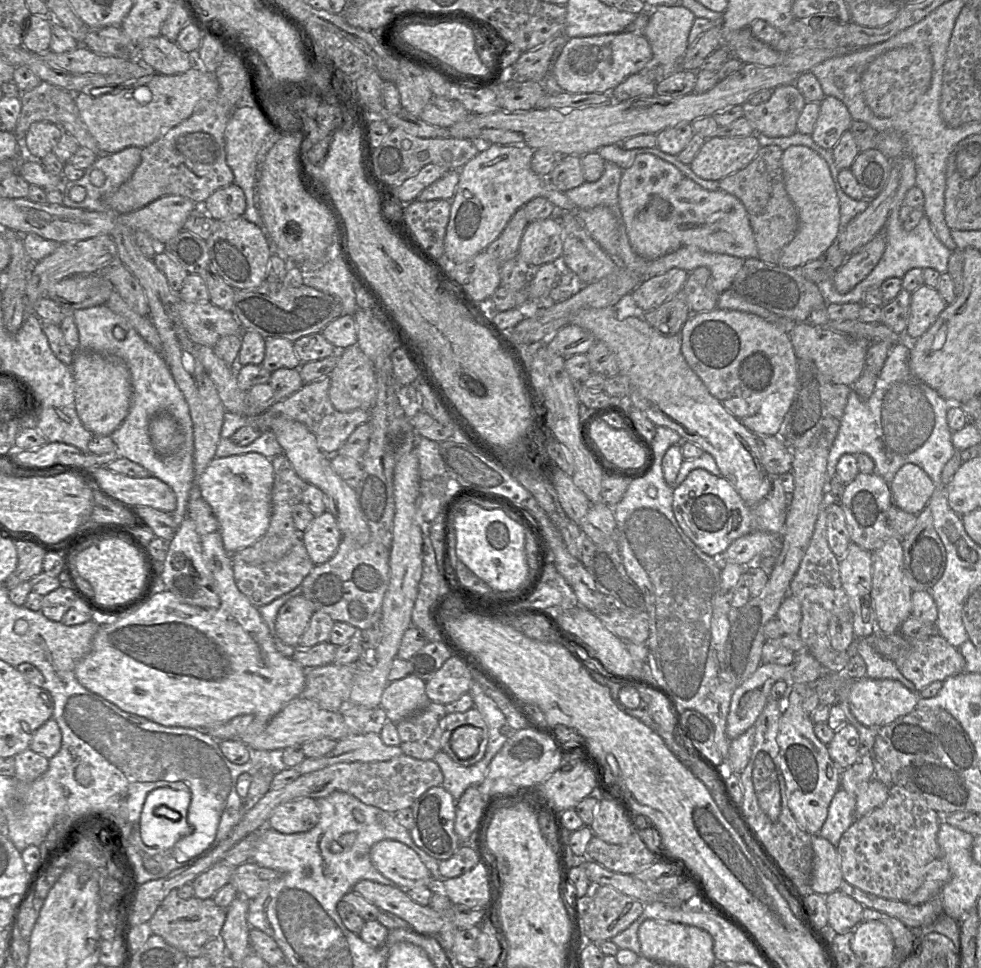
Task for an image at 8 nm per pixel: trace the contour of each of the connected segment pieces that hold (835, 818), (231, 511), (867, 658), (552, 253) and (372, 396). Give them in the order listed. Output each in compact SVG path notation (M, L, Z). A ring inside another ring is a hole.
M839 788L828 808L827 818L819 831L819 835L837 848L843 833L856 820L856 795Z
M256 452L215 457L197 477L196 485L218 521L228 553L253 545L266 533L271 521L273 483L272 461Z
M856 639L855 653L859 654L866 664L866 677L875 680L895 680L909 691L920 694L914 684L901 674L895 663L876 652L865 640Z
M557 218L529 222L522 235L518 254L531 267L560 262L563 249L562 225Z
M358 344L338 351L338 362L329 374L329 399L340 412L370 410L377 396L377 382L371 360Z

